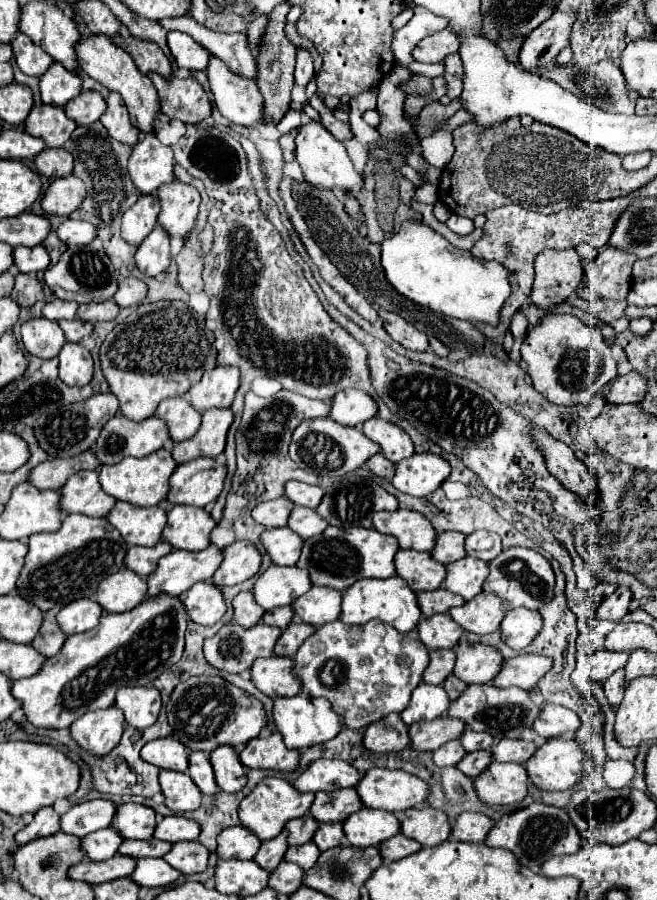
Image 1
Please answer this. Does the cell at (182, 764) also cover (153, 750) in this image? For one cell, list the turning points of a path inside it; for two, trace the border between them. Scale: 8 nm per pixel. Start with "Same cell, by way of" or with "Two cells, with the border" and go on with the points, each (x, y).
Same cell, by way of (180, 762), (166, 761)

